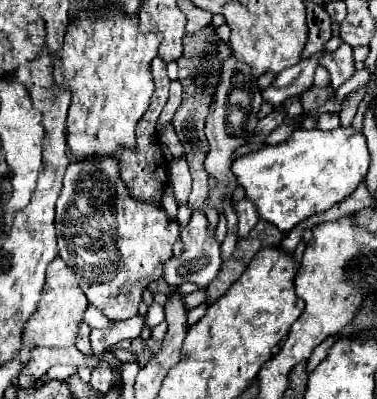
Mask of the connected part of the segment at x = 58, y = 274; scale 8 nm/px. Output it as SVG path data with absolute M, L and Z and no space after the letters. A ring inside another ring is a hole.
M57 256L49 268L47 268L47 282L43 288L41 302L37 306L37 312L31 316L31 320L25 326L23 336L23 348L19 352L19 360L25 364L29 360L29 354L33 348L25 348L25 342L29 346L47 346L47 348L65 348L73 346L77 338L77 324L83 318L83 312L87 310L87 298L81 292L81 286L73 274L73 270Z

